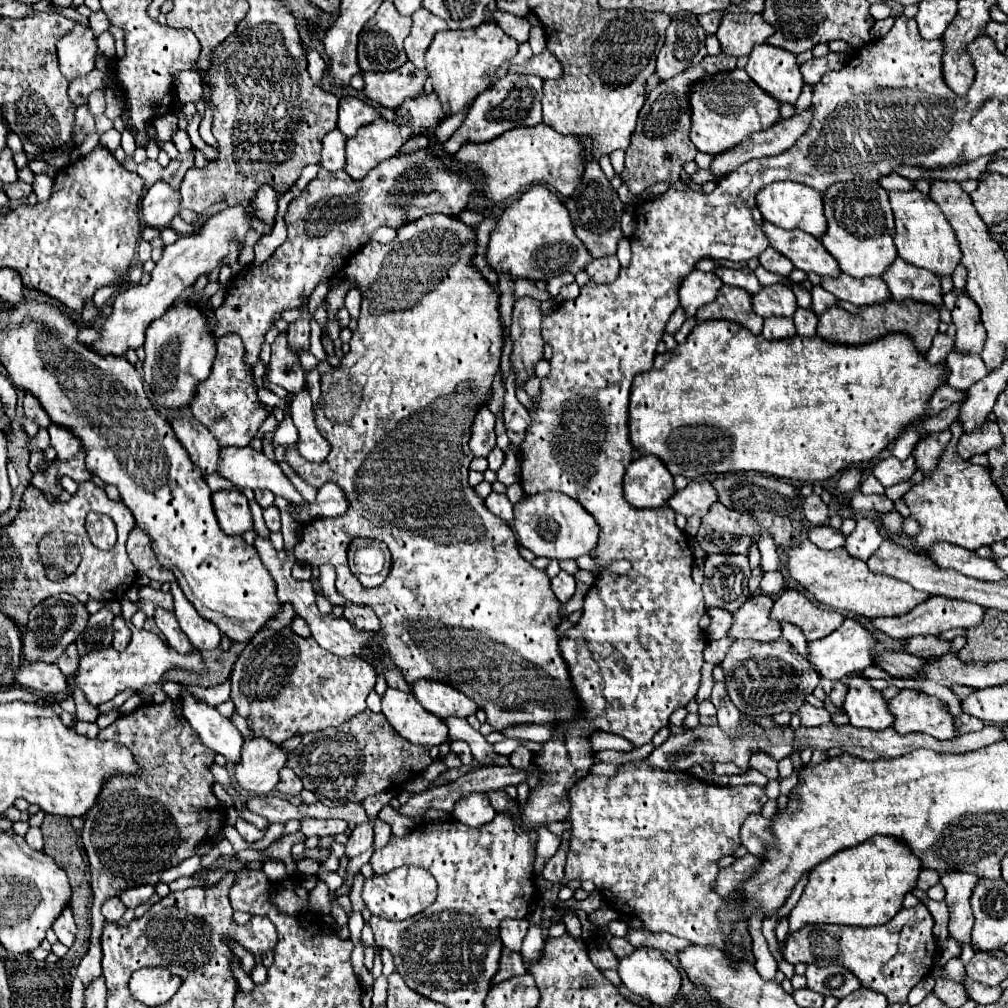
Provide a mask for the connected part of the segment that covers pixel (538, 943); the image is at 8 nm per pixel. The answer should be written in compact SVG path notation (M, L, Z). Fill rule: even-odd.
M531 926L527 932L527 938L521 946L521 956L523 956L523 964L531 964L535 962L535 958L541 956L543 950L543 938L541 938L541 926Z

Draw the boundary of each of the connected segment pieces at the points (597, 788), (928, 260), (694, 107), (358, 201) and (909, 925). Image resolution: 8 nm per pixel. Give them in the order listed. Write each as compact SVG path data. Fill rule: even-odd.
M639 762L639 764L623 764L619 766L617 774L613 776L587 776L583 780L579 780L575 784L575 788L569 794L571 800L571 846L569 846L569 854L567 854L567 866L565 866L565 880L591 880L597 890L605 896L609 908L617 910L621 916L627 918L639 918L643 922L645 930L663 930L669 932L673 936L685 938L693 944L711 944L711 946L719 946L719 950L723 950L723 934L719 930L719 920L715 918L715 914L719 912L719 906L723 906L723 898L719 894L715 894L711 890L711 882L715 880L715 874L719 872L717 860L721 856L733 854L733 850L741 844L739 842L739 828L743 824L743 820L747 820L751 814L757 814L763 804L767 802L767 796L763 792L761 786L755 784L745 784L745 786L717 786L717 784L707 784L699 778L695 778L689 772L665 772L659 768L653 768L649 762Z
M917 188L907 192L889 192L889 202L895 214L895 226L897 226L895 246L899 256L913 266L923 266L935 272L937 276L951 274L959 264L961 250L955 232L945 220L941 208L929 198L929 194L923 194Z
M729 70L717 72L697 80L689 90L689 106L691 106L691 132L689 138L697 146L699 152L719 154L729 150L749 138L753 132L761 128L767 130L779 120L779 102L767 98L755 82L747 76L745 70Z
M425 150L407 154L407 156L395 156L375 170L371 170L363 180L353 180L345 170L339 172L327 172L319 170L317 178L307 184L303 194L295 198L289 204L289 210L285 214L285 224L289 230L287 240L271 254L271 258L261 266L247 266L239 276L235 276L227 288L227 300L215 310L217 326L213 330L215 338L221 338L223 334L239 334L245 344L247 362L251 366L259 360L261 344L265 342L265 332L273 326L277 318L289 308L301 306L303 298L315 290L315 286L321 280L331 280L337 272L345 268L349 258L357 254L369 240L369 234L379 226L391 226L399 228L405 222L419 220L429 214L447 214L457 216L461 210L465 210L465 204L473 192L473 184L465 178L459 178L453 172L447 172L431 154Z
M919 902L915 908L901 908L895 918L887 924L875 928L859 926L805 926L795 934L787 936L785 960L789 964L817 964L829 966L839 964L851 970L859 978L863 988L881 992L889 1004L907 1002L909 990L931 974L935 958L935 938L933 938L933 918L927 908Z

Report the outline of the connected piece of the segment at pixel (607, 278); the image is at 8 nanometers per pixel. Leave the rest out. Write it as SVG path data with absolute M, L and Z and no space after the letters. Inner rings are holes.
M605 256L605 258L595 258L587 264L587 274L595 282L611 282L619 276L619 260L617 256Z

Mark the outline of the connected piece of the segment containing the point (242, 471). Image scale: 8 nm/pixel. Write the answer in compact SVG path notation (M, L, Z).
M221 446L219 448L219 468L217 468L217 474L223 476L225 480L233 482L237 488L251 488L251 490L263 488L263 490L271 490L275 496L287 498L295 506L307 504L303 500L303 496L293 488L293 484L289 482L289 478L281 472L281 468L275 462L271 462L263 452L257 452L251 446L245 446L245 448Z

